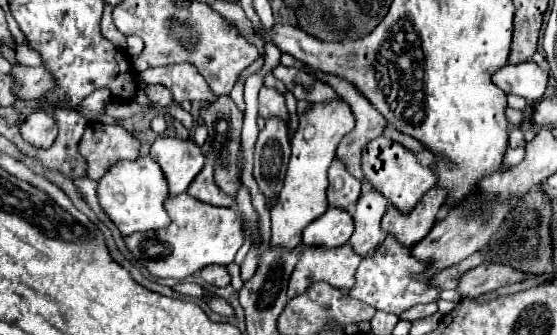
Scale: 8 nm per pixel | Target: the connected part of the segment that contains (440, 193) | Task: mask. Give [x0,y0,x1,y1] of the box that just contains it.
[381,186,447,246]

